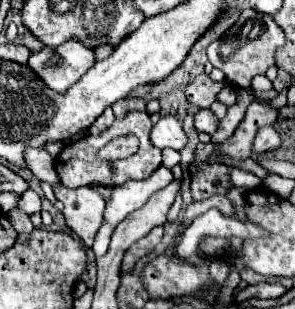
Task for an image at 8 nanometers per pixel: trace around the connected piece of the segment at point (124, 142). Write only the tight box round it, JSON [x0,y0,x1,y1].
[99,135,139,159]

